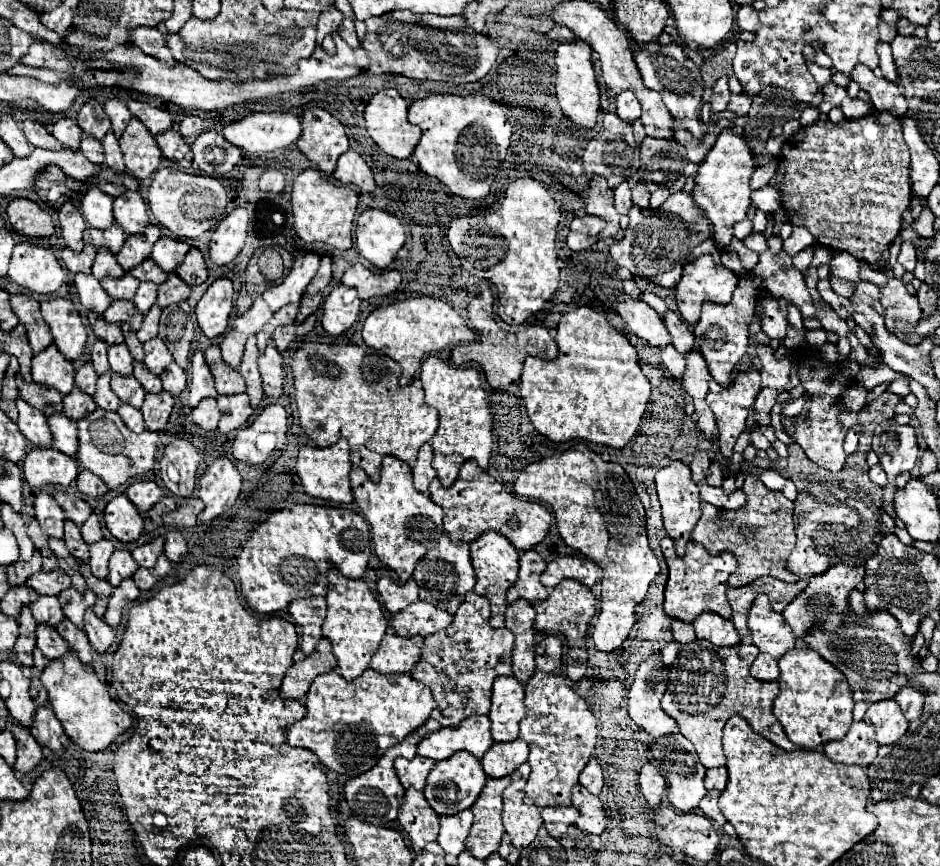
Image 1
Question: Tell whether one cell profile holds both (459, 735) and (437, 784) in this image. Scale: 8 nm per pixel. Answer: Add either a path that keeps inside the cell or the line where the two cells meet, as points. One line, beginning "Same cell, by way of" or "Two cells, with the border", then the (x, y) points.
Two cells, with the border (436, 762), (447, 760), (455, 753), (460, 753), (461, 751), (472, 753), (481, 759)

